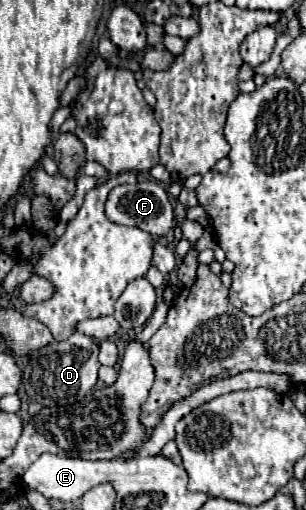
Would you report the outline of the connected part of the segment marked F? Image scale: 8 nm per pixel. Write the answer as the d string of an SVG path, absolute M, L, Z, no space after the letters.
M138 181L134 185L120 185L110 191L106 201L106 217L118 225L140 227L152 237L162 237L170 231L174 221L174 211L166 189L158 181Z

